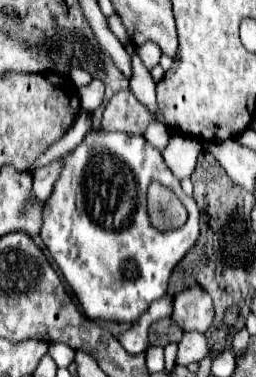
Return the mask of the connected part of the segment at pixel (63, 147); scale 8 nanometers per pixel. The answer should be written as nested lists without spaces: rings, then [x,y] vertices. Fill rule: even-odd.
[[[81,112],[81,114],[77,116],[75,124],[71,126],[71,130],[69,130],[61,140],[53,144],[45,154],[39,156],[39,160],[37,160],[35,166],[31,168],[31,174],[35,172],[35,168],[39,168],[39,166],[43,166],[43,164],[49,164],[64,154],[71,152],[73,148],[85,138],[85,134],[87,134],[89,130],[91,130],[91,122],[89,122],[87,114]]]

